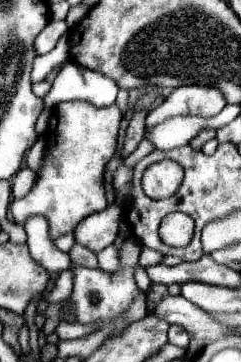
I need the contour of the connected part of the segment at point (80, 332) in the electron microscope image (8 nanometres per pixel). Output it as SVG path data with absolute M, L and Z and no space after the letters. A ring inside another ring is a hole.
M59 323L55 333L59 335L61 341L69 341L69 339L77 339L77 337L89 335L91 327L89 325L77 325L77 323Z

